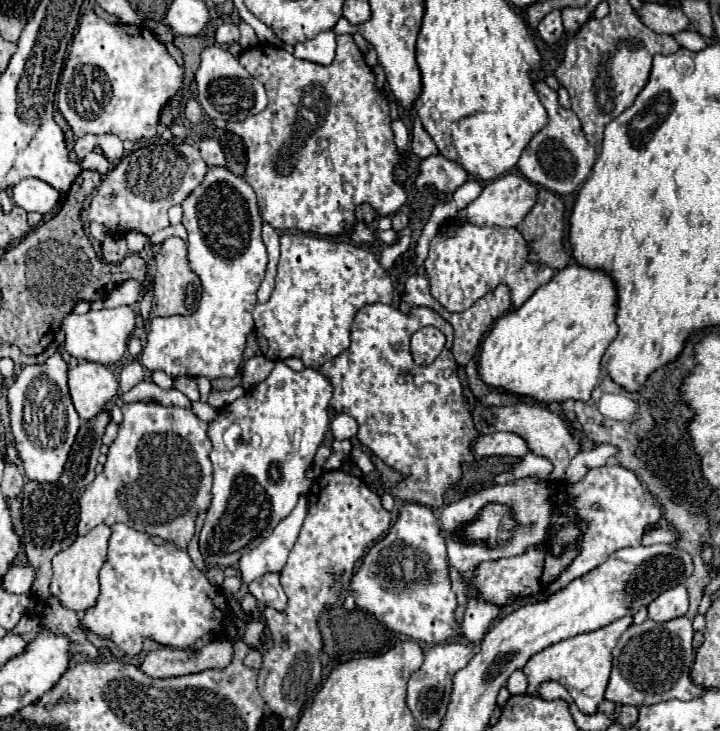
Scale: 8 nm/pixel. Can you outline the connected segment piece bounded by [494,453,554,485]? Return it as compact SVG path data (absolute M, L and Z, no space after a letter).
M528 453L518 465L514 465L512 471L506 471L506 473L500 473L494 481L504 485L508 481L514 481L514 479L524 479L524 477L538 477L538 479L548 479L548 475L552 473L552 463L544 457L538 457L538 455L532 455Z

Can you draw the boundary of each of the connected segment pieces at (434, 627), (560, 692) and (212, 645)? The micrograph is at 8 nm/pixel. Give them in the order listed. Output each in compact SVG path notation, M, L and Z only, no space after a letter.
M410 503L402 507L388 535L368 549L362 565L350 579L348 593L354 595L360 611L372 613L390 631L426 645L438 645L460 635L460 623L454 617L458 599L450 585L442 529L432 509Z
M544 681L544 687L540 687L542 689L542 697L544 699L548 699L548 701L552 701L552 699L566 699L566 701L572 701L570 699L570 695L568 695L568 691L558 683L558 681Z
M210 641L202 649L160 647L142 661L142 671L150 677L180 677L206 669L224 669L232 661L230 641Z

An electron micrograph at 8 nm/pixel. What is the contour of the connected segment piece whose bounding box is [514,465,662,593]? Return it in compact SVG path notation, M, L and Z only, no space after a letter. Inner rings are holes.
M604 465L590 469L578 483L566 483L562 491L568 495L568 503L574 507L574 515L552 511L550 523L544 531L516 531L516 549L514 555L522 555L528 547L544 545L552 555L562 555L570 547L576 547L576 559L560 573L560 579L554 579L548 585L548 593L556 593L564 589L572 579L582 577L594 567L602 565L614 551L624 547L638 547L642 543L642 535L650 531L658 519L662 517L660 505L656 505L654 497L646 491L646 487L638 481L638 477L624 469L622 465ZM592 503L600 503L600 509L592 509ZM580 521L586 523L586 529L580 527Z

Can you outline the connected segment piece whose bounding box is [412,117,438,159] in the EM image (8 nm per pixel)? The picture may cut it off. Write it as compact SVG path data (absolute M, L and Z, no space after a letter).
M414 119L414 127L412 127L412 151L420 157L426 159L430 155L438 155L438 149L434 145L434 141L430 139L430 135L424 131L420 119Z

